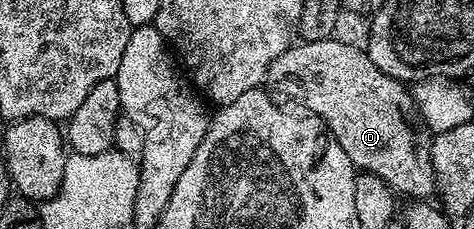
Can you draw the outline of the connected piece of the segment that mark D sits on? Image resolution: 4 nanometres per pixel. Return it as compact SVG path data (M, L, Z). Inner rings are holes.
M337 39L297 42L286 52L279 54L279 58L275 58L265 75L268 91L302 104L297 106L306 113L319 117L329 127L339 146L343 146L343 154L351 158L354 169L383 178L383 182L387 182L394 193L403 192L409 196L407 198L428 201L437 190L433 163L429 161L431 136L417 125L412 91L402 81L383 74L383 70L379 70L379 66L371 62L364 47L356 48L345 40Z

